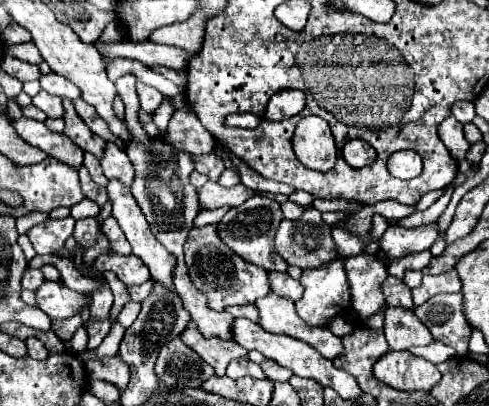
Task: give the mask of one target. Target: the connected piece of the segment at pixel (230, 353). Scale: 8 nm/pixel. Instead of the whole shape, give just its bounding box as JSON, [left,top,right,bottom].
[181,321,247,377]

